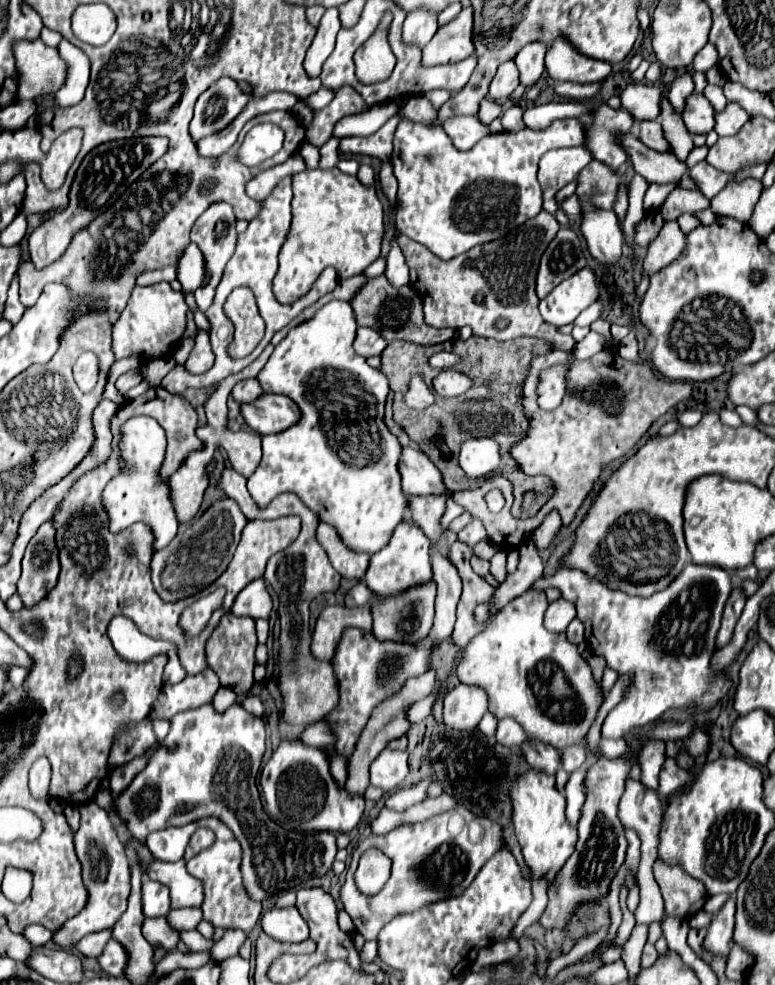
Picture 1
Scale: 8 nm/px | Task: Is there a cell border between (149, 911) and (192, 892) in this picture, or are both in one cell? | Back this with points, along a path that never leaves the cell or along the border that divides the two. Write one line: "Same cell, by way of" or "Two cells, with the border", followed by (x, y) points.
Two cells, with the border (147, 876), (147, 878), (152, 879), (152, 881), (159, 881), (160, 883), (163, 883), (170, 890), (172, 910)

